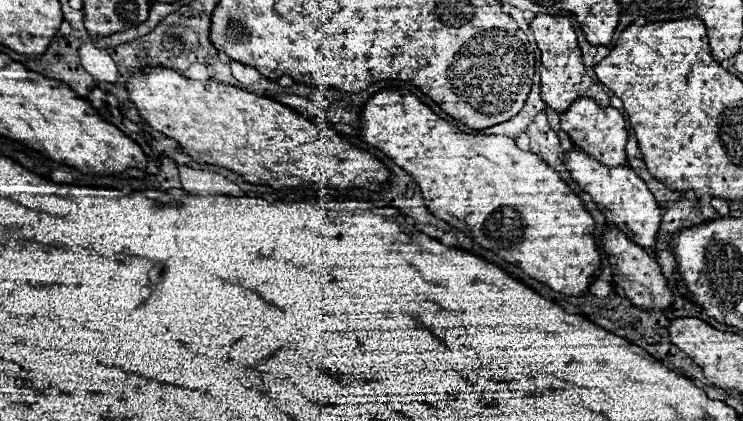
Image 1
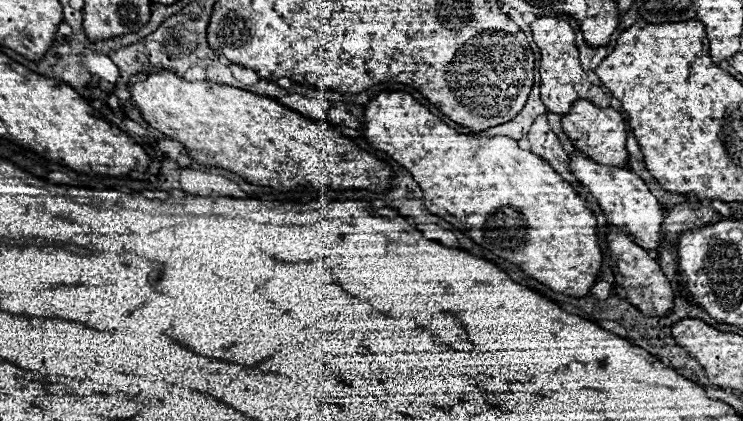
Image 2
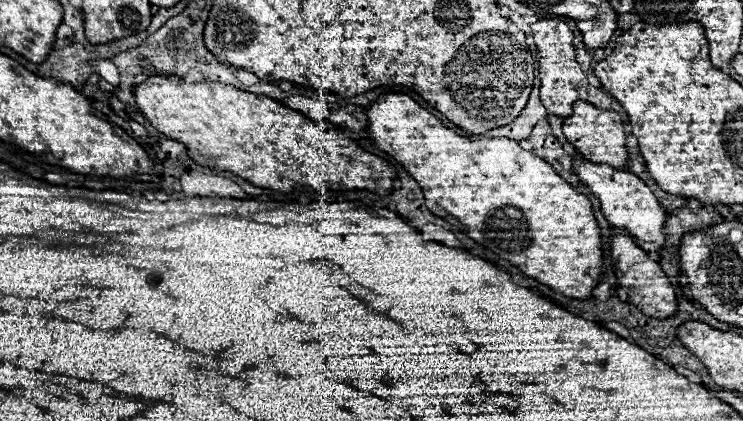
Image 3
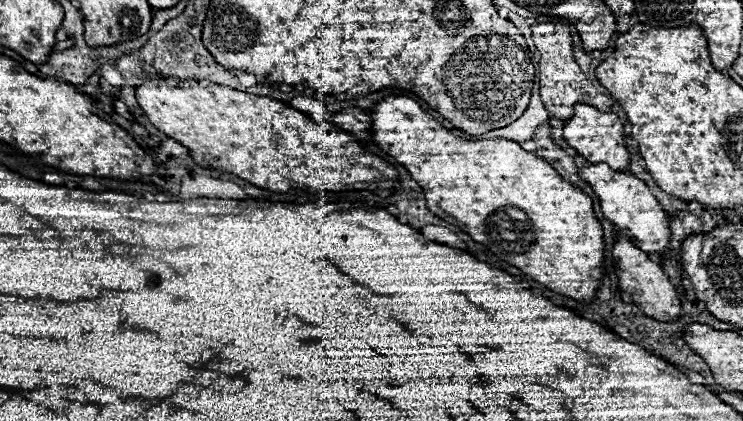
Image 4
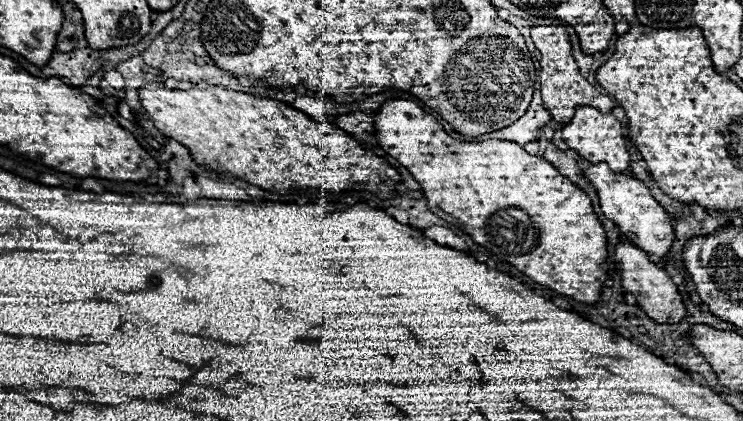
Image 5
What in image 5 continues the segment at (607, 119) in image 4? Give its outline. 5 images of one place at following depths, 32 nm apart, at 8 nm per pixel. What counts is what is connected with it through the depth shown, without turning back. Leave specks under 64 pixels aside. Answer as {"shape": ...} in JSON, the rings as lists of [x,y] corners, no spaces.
{"shape":[[[576,106],[574,118],[562,128],[562,138],[572,150],[576,150],[590,164],[606,162],[610,166],[610,170],[614,170],[614,172],[626,172],[628,170],[630,152],[628,152],[626,140],[622,136],[622,124],[610,112],[602,114],[592,106]]]}

